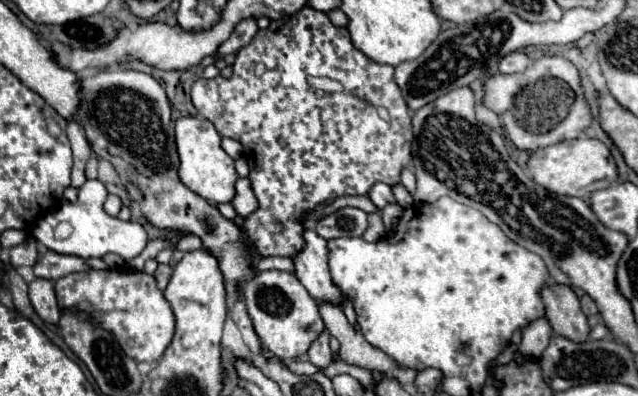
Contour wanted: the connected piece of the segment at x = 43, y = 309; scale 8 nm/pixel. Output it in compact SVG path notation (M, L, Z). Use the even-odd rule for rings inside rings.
M35 279L29 283L29 299L37 315L51 325L59 323L59 307L53 293L53 283L49 279Z

